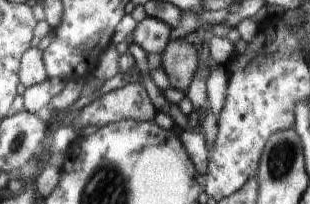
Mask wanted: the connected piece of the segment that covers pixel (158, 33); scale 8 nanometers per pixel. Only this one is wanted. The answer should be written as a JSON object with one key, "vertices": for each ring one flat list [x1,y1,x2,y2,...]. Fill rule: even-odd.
{"vertices":[[148,16,134,30,134,40,132,42,136,46,140,46,146,54,162,54,164,56,172,38,174,38,174,30,168,22]]}

